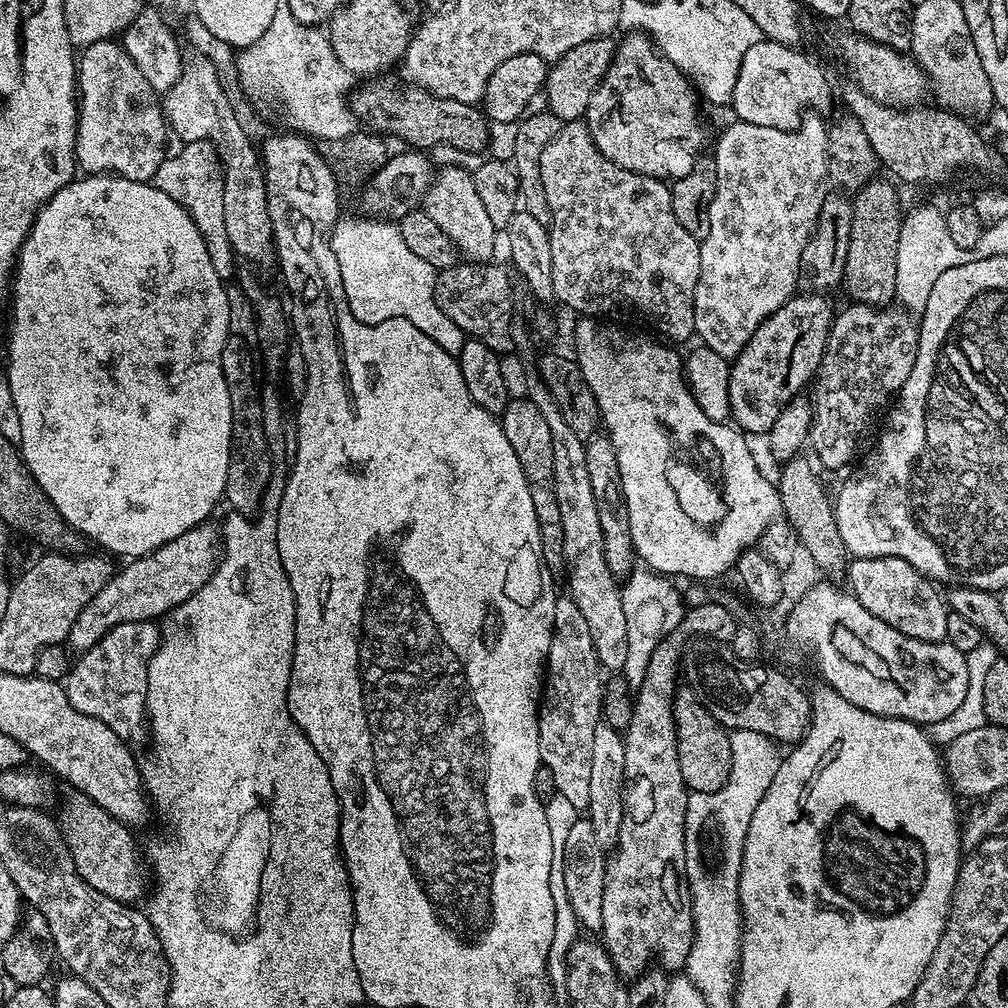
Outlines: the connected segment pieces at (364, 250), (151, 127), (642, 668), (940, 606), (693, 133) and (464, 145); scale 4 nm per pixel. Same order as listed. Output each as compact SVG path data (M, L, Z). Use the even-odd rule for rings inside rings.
M359 215L349 220L341 219L332 229L332 249L338 258L338 270L342 270L342 286L346 290L350 314L363 324L381 324L390 318L406 318L406 322L418 326L426 338L434 338L442 350L459 357L466 337L464 331L454 326L454 322L450 322L438 306L437 269L407 248L399 223L392 221L391 224L388 218Z
M113 39L92 43L81 51L77 63L77 165L87 175L115 175L145 184L152 180L168 155L166 140L170 134L157 89L142 74L127 49L116 43Z
M648 568L633 569L621 587L621 600L625 615L628 655L622 675L632 689L638 690L645 680L649 660L654 650L668 635L675 633L686 611L681 594L669 577Z
M893 556L856 558L847 565L847 576L852 586L851 595L866 610L870 610L874 618L882 618L882 622L915 640L935 644L946 641L946 618L950 609L945 597L941 593L939 596L937 585L914 570L910 562Z
M641 31L625 35L616 45L610 70L602 78L598 90L590 98L586 123L594 138L594 146L610 162L631 172L657 178L675 178L690 174L704 148L704 128L696 109L697 89L689 77L657 51L656 45Z
M372 78L351 93L352 112L361 125L385 137L397 136L416 150L429 150L435 144L445 144L460 152L484 152L488 146L489 119L477 105L457 100L440 100L423 90L403 92L388 78Z

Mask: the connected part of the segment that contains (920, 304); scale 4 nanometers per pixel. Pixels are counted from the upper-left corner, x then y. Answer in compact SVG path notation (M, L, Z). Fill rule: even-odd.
M916 208L905 215L900 222L898 234L898 286L896 300L899 307L912 314L923 314L926 301L930 299L930 289L938 282L941 274L946 274L954 266L962 266L970 259L969 249L957 246L946 230L944 212L936 208Z

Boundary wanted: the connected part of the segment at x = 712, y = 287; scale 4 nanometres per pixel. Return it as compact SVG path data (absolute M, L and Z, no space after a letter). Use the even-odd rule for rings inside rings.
M805 115L801 119L800 127L784 132L781 128L767 128L766 126L754 126L753 124L741 124L732 122L732 125L725 130L720 136L720 141L716 144L716 173L718 182L714 190L714 198L710 202L710 234L700 241L700 277L698 286L694 294L694 326L696 327L695 335L700 336L699 343L703 347L714 350L714 354L722 354L729 358L734 358L750 342L750 338L758 326L770 314L779 310L787 300L791 300L798 288L800 279L800 263L802 262L802 250L806 246L808 239L812 237L814 226L818 222L818 214L822 210L822 202L826 195L826 187L829 183L827 170L827 138L828 129L825 122L819 120L816 116Z

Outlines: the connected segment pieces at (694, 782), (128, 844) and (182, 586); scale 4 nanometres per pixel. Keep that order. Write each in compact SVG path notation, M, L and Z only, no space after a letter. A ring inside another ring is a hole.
M680 686L674 698L674 726L678 738L678 764L682 766L682 778L689 792L713 792L718 790L730 778L732 769L732 738L729 729L712 717L694 689Z
M72 790L67 794L69 796L65 800L63 797L58 808L58 827L77 874L91 888L114 898L119 904L132 906L143 901L150 888L150 876L145 865L144 868L140 865L142 852L136 849L136 840L128 833L131 832L129 825L102 810L98 802L86 798L82 793Z
M205 522L186 530L186 534L166 542L150 554L129 559L125 563L128 565L121 572L119 569L110 582L106 582L106 586L102 586L102 590L86 602L74 626L70 626L67 647L76 654L83 654L89 652L114 626L130 622L156 622L167 617L208 581L221 540L221 529L215 528L212 522Z

